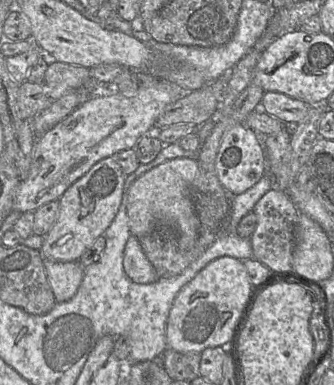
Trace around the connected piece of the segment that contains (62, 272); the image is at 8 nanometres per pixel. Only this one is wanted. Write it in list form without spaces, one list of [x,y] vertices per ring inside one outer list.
[[[44,260],[44,265],[56,302],[70,300],[82,282],[84,267],[78,261]]]

